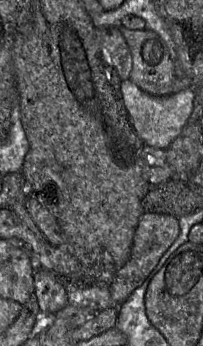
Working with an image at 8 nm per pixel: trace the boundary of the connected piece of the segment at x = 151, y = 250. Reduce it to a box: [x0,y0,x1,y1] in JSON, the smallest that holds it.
[110,211,180,307]

